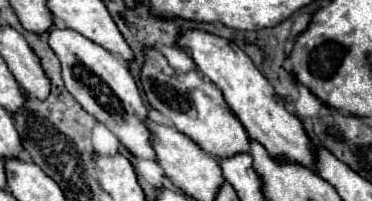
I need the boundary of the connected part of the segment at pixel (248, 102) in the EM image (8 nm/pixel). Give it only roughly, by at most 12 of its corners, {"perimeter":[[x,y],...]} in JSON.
{"perimeter":[[188,30],[180,46],[250,138],[314,170],[314,144],[234,42]]}

